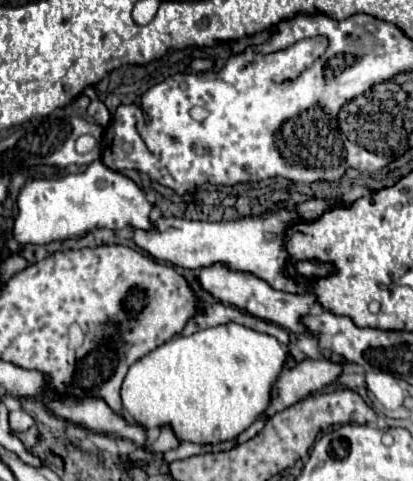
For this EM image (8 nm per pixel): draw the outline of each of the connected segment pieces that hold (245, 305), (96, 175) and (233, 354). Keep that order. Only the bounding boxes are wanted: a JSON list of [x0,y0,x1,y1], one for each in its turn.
[[196,264,316,336],[12,160,150,244],[120,322,286,444]]

